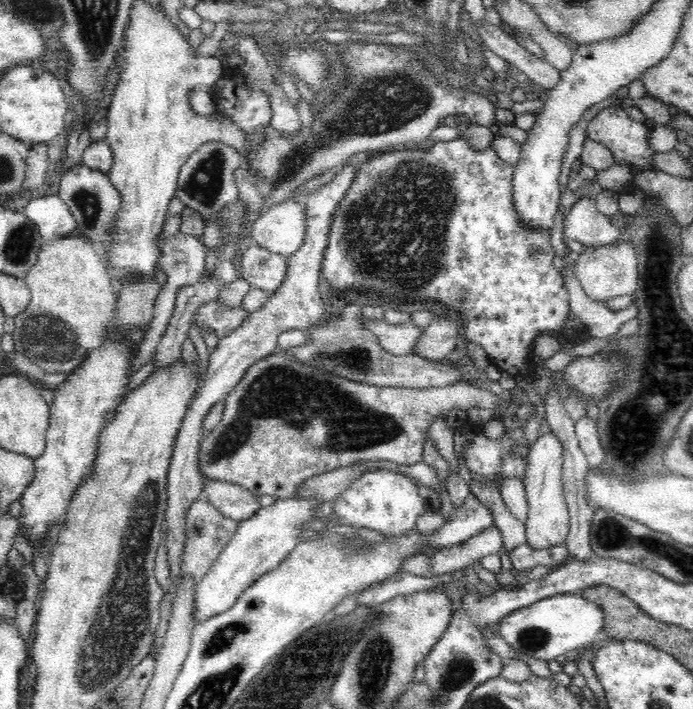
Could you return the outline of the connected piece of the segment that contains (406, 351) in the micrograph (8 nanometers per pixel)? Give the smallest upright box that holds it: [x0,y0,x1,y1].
[363,318,425,357]

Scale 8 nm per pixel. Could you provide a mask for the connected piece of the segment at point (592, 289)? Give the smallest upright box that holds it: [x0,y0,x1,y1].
[576,241,638,304]

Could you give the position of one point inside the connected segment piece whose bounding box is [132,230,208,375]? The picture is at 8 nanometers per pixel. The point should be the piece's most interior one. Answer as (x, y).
(183, 260)

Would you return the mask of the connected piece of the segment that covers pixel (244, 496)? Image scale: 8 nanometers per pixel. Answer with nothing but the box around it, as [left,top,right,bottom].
[202,479,262,521]

